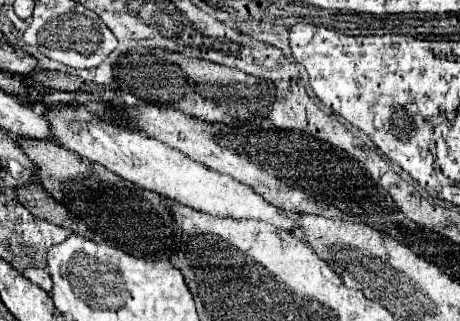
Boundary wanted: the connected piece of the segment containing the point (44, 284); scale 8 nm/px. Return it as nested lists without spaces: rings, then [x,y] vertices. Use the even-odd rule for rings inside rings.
[[[26,269],[22,275],[26,275],[32,283],[40,285],[42,289],[52,289],[52,279],[48,277],[48,273],[44,269]]]

